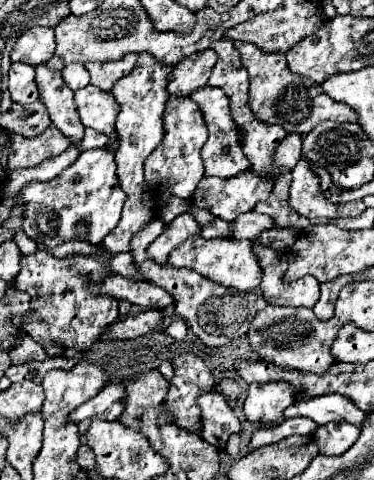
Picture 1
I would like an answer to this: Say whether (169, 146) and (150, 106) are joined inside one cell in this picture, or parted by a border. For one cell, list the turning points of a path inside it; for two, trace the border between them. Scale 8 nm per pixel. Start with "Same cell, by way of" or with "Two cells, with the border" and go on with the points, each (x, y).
Two cells, with the border (156, 195), (146, 185), (144, 161), (146, 161), (146, 157), (152, 153), (164, 138), (163, 112), (165, 111), (169, 96)

